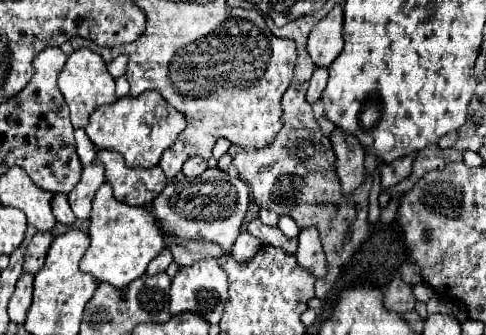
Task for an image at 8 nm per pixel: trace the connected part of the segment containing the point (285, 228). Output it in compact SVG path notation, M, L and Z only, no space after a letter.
M281 216L281 218L279 218L279 230L281 230L287 238L293 238L293 236L297 236L297 234L299 234L297 224L295 224L291 218L285 218L285 216Z

